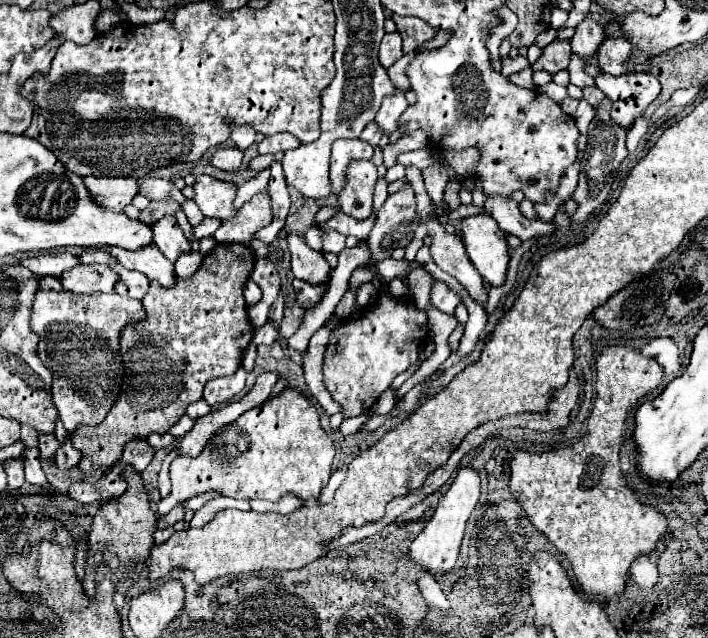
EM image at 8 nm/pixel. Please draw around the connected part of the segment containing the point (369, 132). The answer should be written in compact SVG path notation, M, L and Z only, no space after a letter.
M373 121L373 123L369 123L365 129L363 129L363 133L361 133L361 141L367 141L369 145L373 145L373 147L377 147L377 143L379 143L379 139L381 139L381 129L377 127L377 123Z

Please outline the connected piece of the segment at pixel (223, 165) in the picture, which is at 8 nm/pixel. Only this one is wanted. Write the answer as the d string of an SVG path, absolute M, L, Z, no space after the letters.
M223 147L223 149L213 153L211 165L215 165L217 169L223 169L223 171L237 171L239 165L241 165L241 159L243 159L243 151L241 149Z

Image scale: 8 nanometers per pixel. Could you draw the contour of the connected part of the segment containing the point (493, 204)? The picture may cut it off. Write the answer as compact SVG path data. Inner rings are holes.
M489 195L485 201L485 209L489 215L499 223L499 227L509 233L519 237L521 241L531 241L539 237L551 237L555 233L553 223L543 223L539 219L531 221L521 215L519 207L515 201L503 195Z

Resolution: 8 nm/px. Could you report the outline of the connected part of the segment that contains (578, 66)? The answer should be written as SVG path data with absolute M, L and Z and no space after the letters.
M577 55L571 57L571 65L569 65L570 83L579 85L579 87L595 87L593 77L585 73L585 63L581 63L581 59Z

